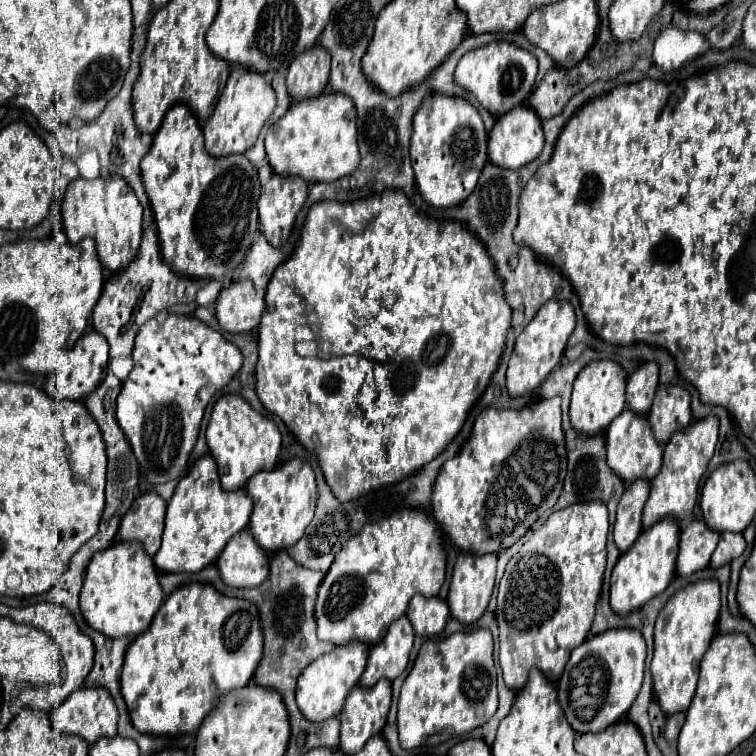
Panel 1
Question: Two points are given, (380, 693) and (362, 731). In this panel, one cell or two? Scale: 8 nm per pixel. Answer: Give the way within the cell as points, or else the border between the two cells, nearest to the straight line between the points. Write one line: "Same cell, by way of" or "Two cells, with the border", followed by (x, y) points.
Same cell, by way of (373, 700), (373, 714), (366, 724), (365, 730)

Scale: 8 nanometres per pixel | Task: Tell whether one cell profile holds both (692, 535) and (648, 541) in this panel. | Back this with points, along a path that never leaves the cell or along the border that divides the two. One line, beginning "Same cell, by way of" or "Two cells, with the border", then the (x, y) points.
Two cells, with the border (677, 574), (675, 564), (677, 558), (679, 557), (679, 536), (682, 527)

